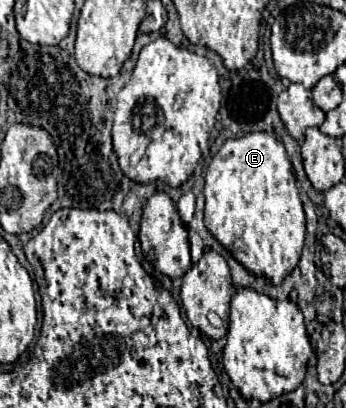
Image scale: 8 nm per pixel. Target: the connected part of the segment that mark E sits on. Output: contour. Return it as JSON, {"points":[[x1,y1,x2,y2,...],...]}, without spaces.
{"points":[[255,131,227,139,217,151,205,175,205,225,241,265,247,265,247,271,269,279,273,285,279,285,279,281,295,269,305,241,305,213,291,159,285,145,275,139,271,131]]}

